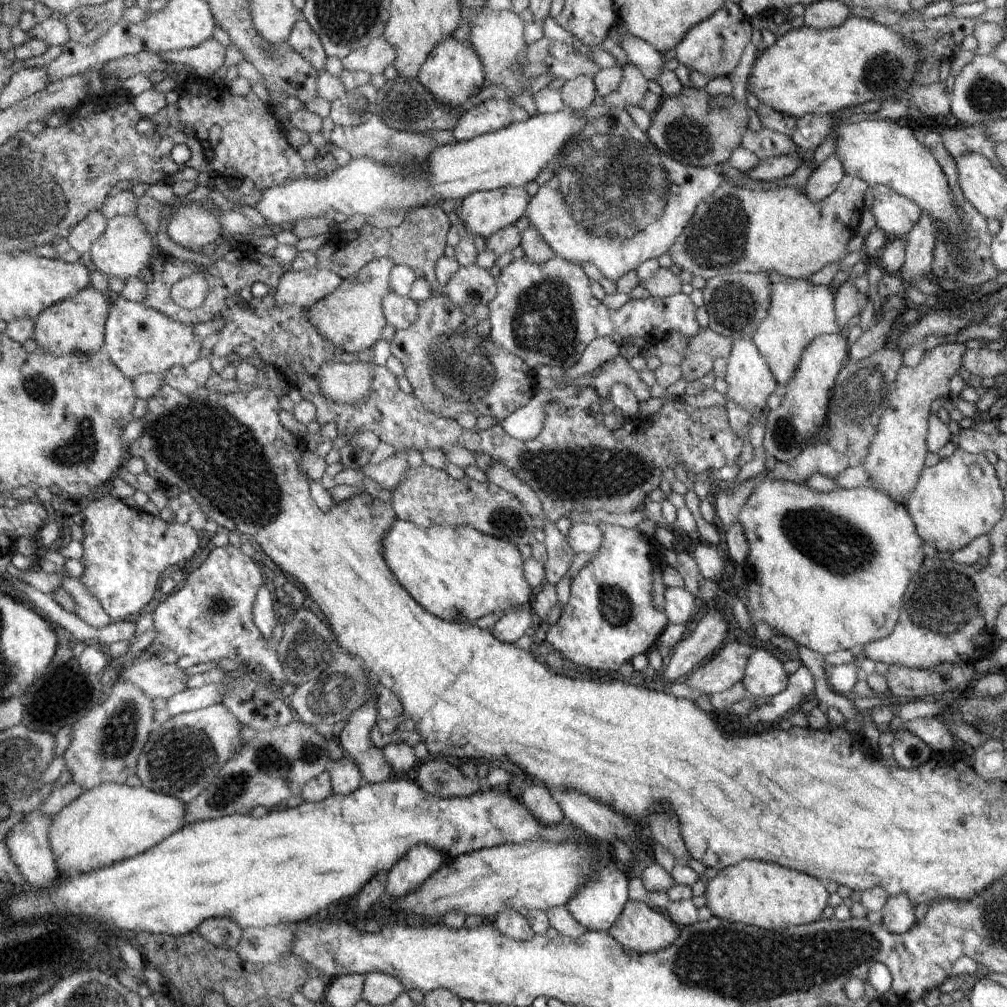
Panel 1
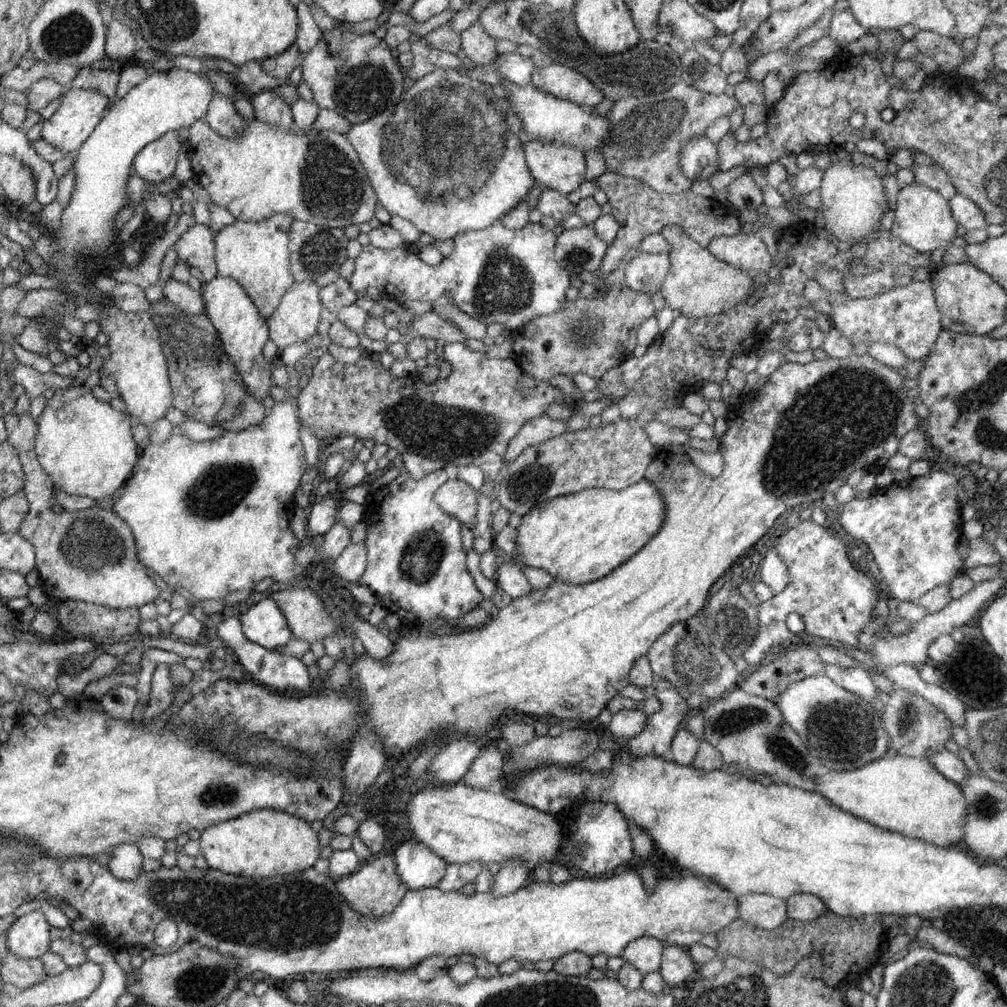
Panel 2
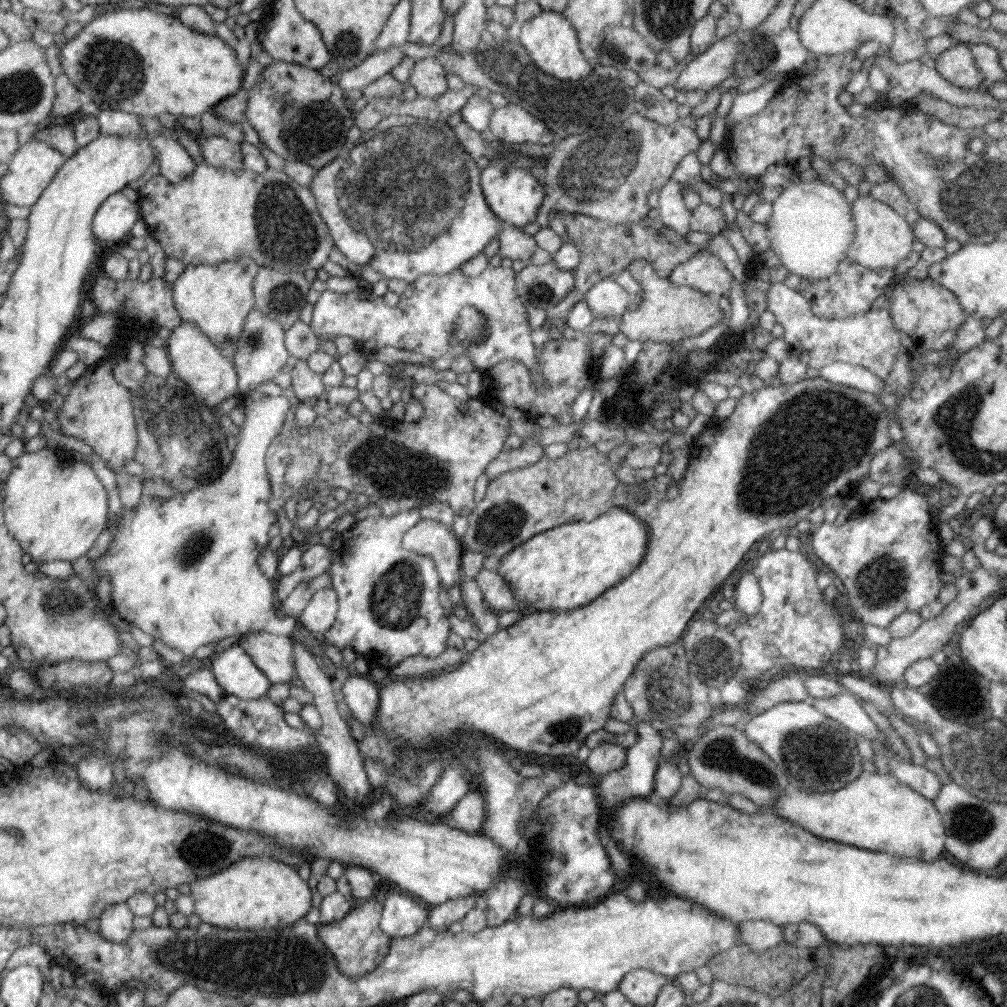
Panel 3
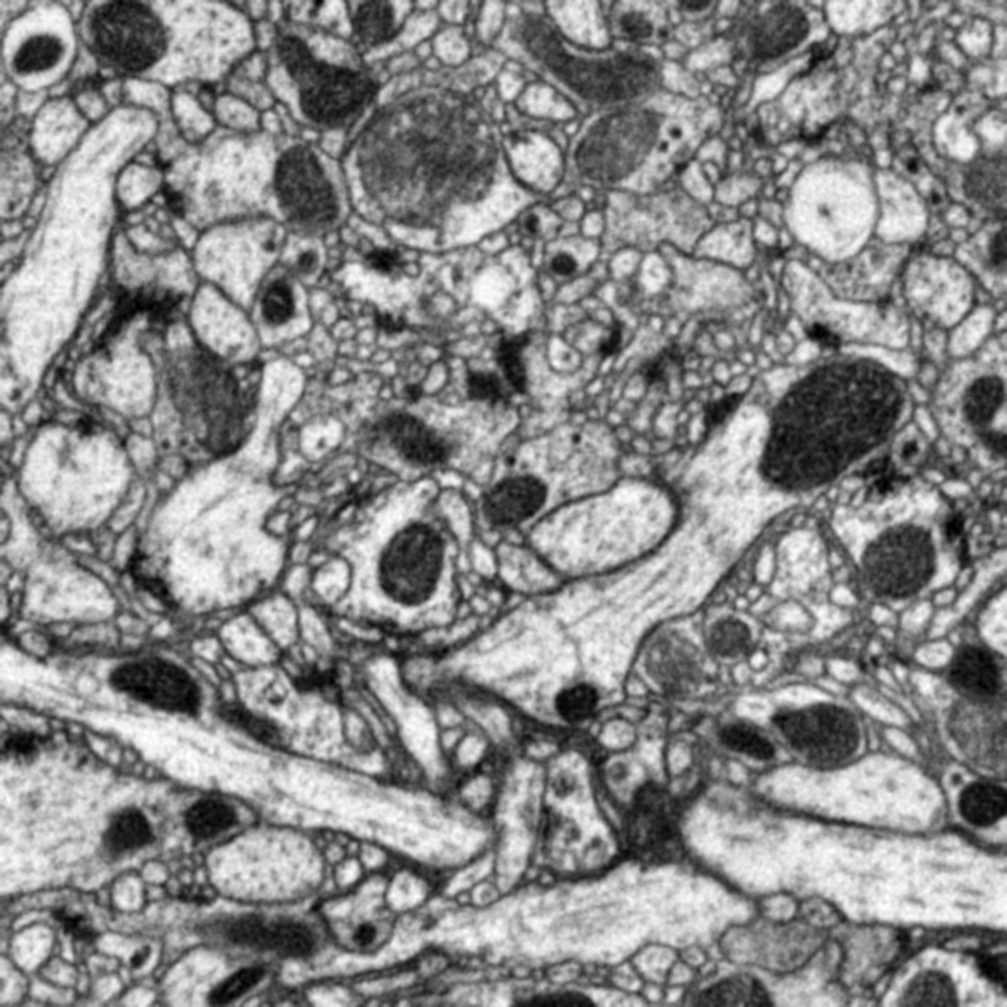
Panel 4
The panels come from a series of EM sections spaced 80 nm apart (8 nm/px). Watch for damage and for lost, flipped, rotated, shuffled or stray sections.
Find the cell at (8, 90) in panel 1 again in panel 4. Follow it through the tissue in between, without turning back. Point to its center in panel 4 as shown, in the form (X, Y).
(975, 38)

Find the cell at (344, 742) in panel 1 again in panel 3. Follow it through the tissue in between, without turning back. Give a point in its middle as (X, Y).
(636, 780)

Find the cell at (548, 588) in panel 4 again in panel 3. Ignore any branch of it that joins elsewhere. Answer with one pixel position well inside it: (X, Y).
(497, 596)

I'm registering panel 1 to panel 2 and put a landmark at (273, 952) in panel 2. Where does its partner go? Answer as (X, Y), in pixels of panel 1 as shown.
(743, 1002)

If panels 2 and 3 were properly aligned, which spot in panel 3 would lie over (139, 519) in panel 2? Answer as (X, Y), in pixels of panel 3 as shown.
(110, 575)

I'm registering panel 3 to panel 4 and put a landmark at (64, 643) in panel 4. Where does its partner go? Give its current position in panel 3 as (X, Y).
(52, 678)

